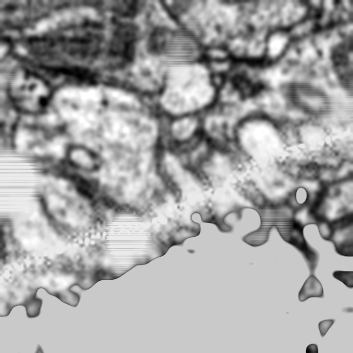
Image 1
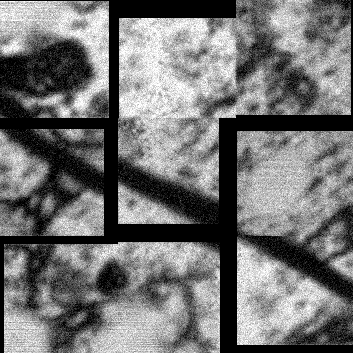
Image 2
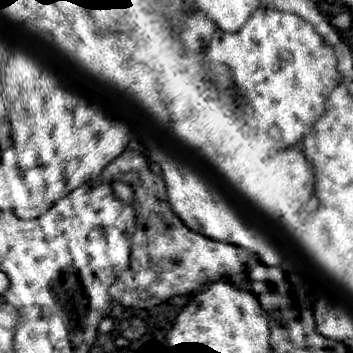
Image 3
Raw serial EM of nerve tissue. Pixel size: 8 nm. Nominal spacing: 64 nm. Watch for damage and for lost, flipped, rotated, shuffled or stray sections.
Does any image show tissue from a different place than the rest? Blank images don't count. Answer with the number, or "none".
1

